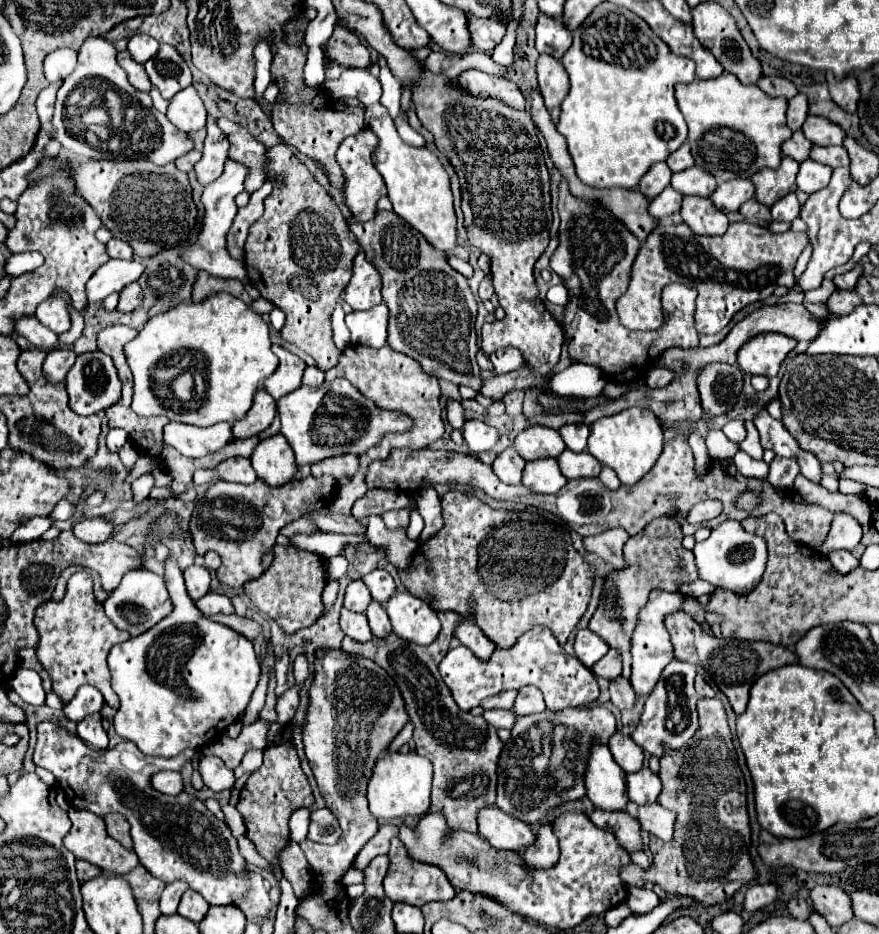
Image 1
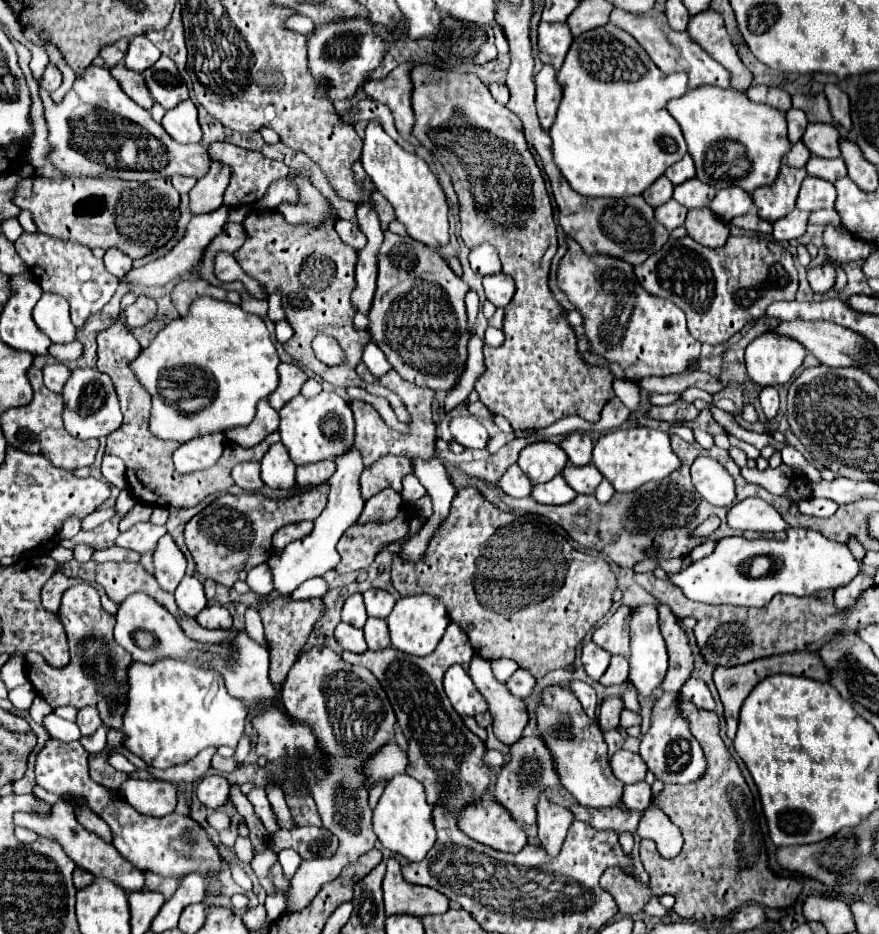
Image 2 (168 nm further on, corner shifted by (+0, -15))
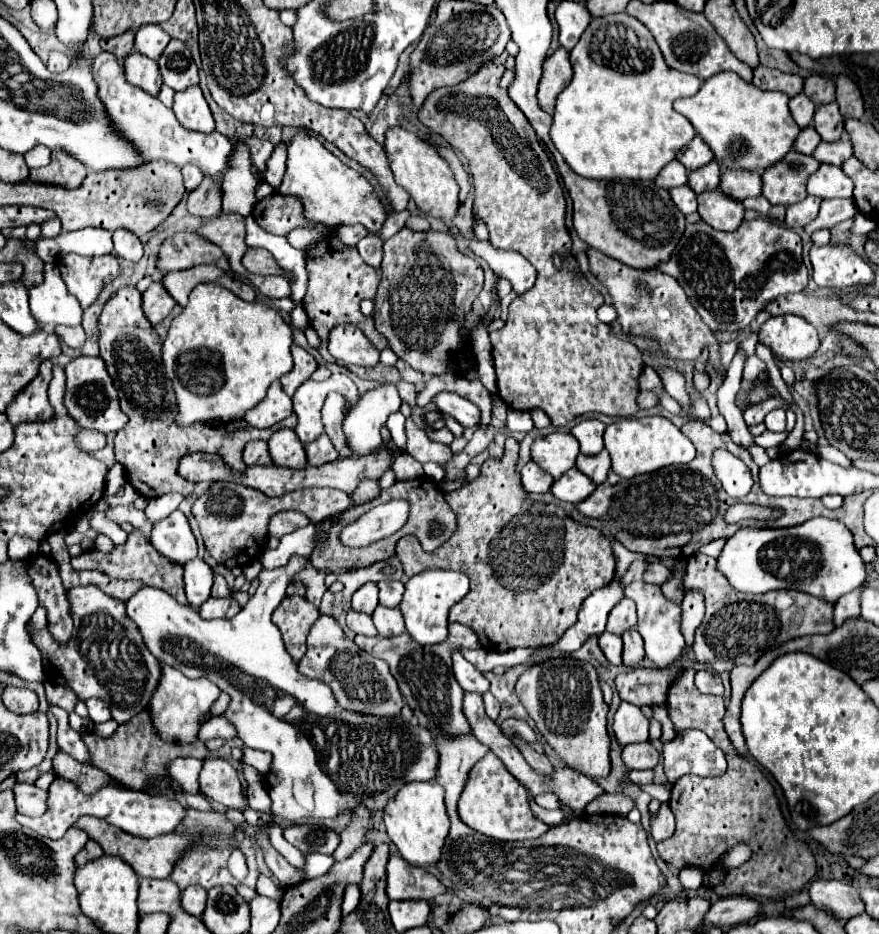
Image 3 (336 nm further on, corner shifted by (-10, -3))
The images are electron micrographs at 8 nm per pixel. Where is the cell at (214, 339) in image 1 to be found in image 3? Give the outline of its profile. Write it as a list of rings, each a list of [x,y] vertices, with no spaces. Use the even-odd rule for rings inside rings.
[[[216,283],[196,285],[190,293],[188,305],[172,319],[168,337],[162,343],[162,363],[176,393],[176,423],[192,425],[196,421],[242,419],[248,409],[256,407],[264,399],[266,389],[292,369],[290,345],[292,327],[284,323],[276,309],[256,301],[246,303]]]

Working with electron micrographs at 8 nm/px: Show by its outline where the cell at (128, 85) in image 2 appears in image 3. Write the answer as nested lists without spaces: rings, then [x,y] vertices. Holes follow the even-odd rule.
[[[132,51],[124,59],[124,69],[126,69],[126,81],[144,89],[150,95],[158,95],[162,87],[160,71],[156,67],[156,61],[140,55],[138,51]]]

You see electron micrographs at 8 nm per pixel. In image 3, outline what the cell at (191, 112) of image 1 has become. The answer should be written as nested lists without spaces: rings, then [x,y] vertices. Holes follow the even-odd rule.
[[[198,85],[188,87],[186,91],[180,91],[174,95],[174,107],[172,107],[176,119],[192,131],[210,133],[214,129],[214,119],[208,109],[208,103],[200,91]]]

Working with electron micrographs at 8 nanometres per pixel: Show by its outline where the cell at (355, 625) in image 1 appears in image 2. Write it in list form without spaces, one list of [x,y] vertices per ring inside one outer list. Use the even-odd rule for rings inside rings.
[[[338,623],[334,637],[342,645],[342,649],[348,649],[352,653],[364,653],[368,649],[362,629],[356,629],[356,627],[348,625],[348,623]]]

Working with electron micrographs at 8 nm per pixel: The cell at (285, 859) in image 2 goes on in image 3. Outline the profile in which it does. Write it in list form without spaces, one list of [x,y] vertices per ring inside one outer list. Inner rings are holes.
[[[306,853],[304,859],[306,859],[306,865],[304,865],[304,869],[300,869],[304,875],[302,881],[326,874],[335,862],[332,856],[320,853]]]

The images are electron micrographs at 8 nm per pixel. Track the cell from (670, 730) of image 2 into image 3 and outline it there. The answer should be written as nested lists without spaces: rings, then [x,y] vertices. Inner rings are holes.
[[[680,731],[672,741],[664,743],[664,773],[670,783],[692,773],[700,777],[716,777],[726,771],[724,753],[704,735],[704,731]]]

